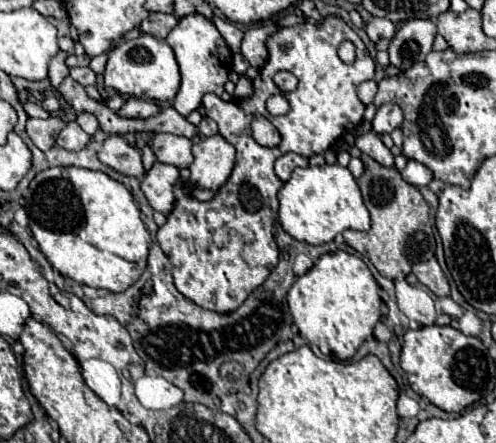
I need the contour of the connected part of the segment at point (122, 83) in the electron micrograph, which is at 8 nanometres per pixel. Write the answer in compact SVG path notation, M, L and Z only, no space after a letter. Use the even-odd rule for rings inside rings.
M149 34L117 44L109 54L109 62L105 66L103 76L105 76L105 86L115 88L123 96L135 96L135 98L157 100L157 102L173 100L181 82L179 66L171 46Z

